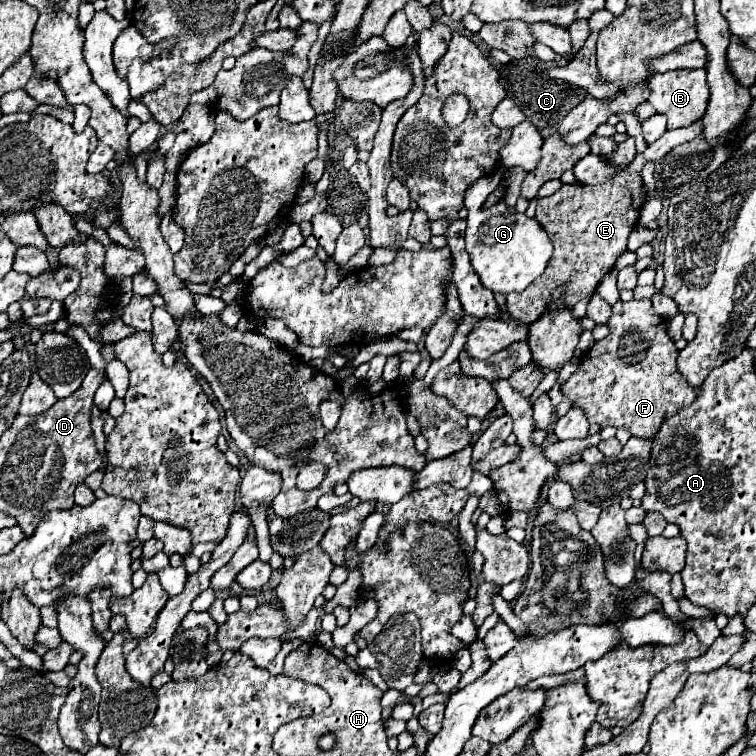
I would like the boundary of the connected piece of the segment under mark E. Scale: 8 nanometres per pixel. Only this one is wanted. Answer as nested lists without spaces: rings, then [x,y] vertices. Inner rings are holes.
[[[620,170],[610,182],[606,184],[598,184],[598,186],[580,186],[580,184],[564,184],[558,192],[554,192],[548,198],[540,198],[538,200],[538,208],[536,208],[536,220],[546,228],[552,244],[554,244],[554,254],[548,262],[548,268],[544,270],[542,276],[538,276],[534,280],[534,284],[530,284],[526,290],[522,292],[510,292],[506,296],[506,308],[510,312],[512,318],[524,322],[524,324],[532,324],[540,314],[544,314],[550,308],[552,302],[552,292],[554,288],[566,284],[566,296],[564,302],[568,306],[578,304],[584,296],[588,296],[590,292],[596,290],[596,286],[600,284],[600,280],[614,268],[616,258],[626,250],[626,240],[628,234],[634,230],[640,208],[646,200],[646,192],[644,192],[644,184],[642,178],[638,174],[630,174],[626,170]]]

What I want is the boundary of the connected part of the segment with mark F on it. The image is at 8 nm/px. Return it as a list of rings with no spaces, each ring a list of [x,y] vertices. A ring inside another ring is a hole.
[[[648,298],[630,302],[618,300],[612,306],[612,316],[608,320],[610,334],[594,344],[594,348],[580,362],[578,370],[562,384],[564,398],[570,400],[572,406],[582,408],[590,424],[598,424],[600,428],[626,428],[636,438],[652,438],[664,420],[672,418],[694,402],[696,390],[690,390],[690,386],[686,386],[686,378],[682,378],[682,374],[676,370],[678,350],[666,332],[666,324],[664,320],[654,318],[660,316],[654,312]]]

